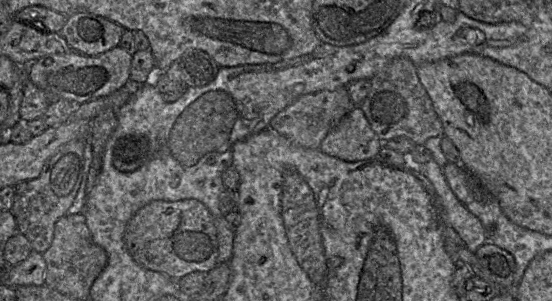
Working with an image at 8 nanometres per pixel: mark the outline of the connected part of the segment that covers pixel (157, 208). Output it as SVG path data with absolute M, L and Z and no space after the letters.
M194 199L147 203L128 221L124 242L137 264L174 280L196 271L208 273L217 265L215 218L203 203Z

